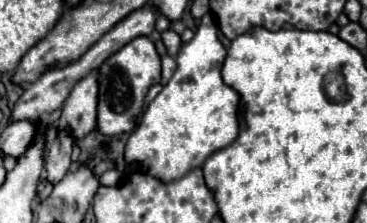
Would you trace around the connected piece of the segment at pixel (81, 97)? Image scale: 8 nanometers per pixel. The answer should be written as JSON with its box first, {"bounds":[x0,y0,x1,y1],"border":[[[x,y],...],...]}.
{"bounds":[56,71,98,141],"border":[[[92,71],[88,77],[76,83],[56,123],[58,133],[60,129],[64,129],[64,125],[72,125],[72,129],[76,129],[76,141],[80,141],[90,131],[96,129],[96,97],[98,97],[96,77],[98,77],[98,71]]]}

